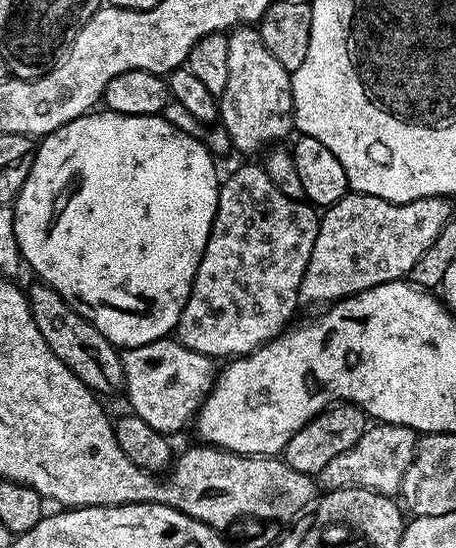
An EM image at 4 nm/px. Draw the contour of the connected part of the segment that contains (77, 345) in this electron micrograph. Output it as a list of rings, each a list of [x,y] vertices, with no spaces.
[[[39,281],[33,284],[26,291],[30,313],[34,317],[34,325],[38,325],[38,333],[42,333],[54,357],[65,363],[70,373],[74,373],[74,377],[78,377],[78,381],[82,381],[91,391],[101,396],[108,395],[111,391],[123,392],[124,370],[118,348],[106,336],[98,333],[98,329],[94,329],[90,321],[81,317],[53,287]]]

